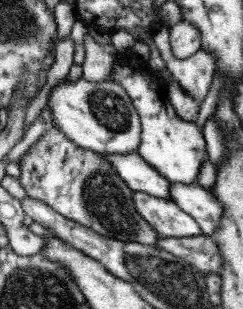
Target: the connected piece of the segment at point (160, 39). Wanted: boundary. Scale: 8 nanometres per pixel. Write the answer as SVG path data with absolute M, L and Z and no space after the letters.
M161 26L153 32L154 45L156 46L161 60L167 72L178 82L179 87L185 94L193 97L193 100L201 104L203 97L207 95L211 80L215 73L215 57L209 51L200 48L195 54L184 60L177 60L171 53L169 45L169 30Z

